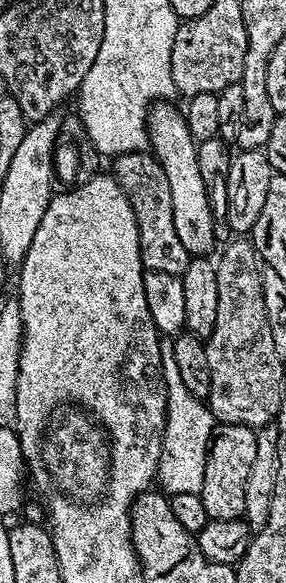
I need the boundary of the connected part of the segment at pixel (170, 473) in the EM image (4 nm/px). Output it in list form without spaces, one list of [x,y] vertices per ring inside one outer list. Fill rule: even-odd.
[[[170,352],[164,353],[161,358],[161,381],[167,392],[167,423],[163,429],[163,455],[159,461],[157,482],[164,486],[162,489],[168,495],[199,495],[201,484],[205,484],[207,449],[211,447],[217,423],[210,405],[185,388],[181,372],[177,372],[177,360],[173,360]]]

